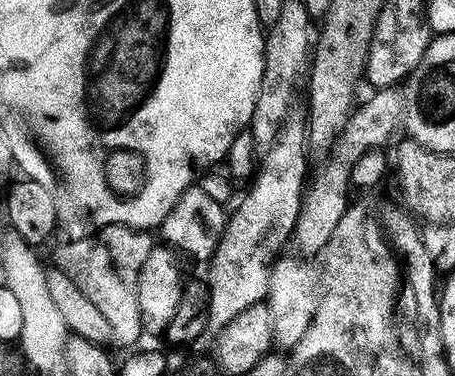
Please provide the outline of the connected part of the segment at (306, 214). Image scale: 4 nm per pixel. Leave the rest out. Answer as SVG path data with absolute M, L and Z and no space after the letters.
M387 87L375 90L372 95L363 106L358 105L352 111L345 128L324 159L325 164L317 176L312 177L310 186L304 193L299 207L298 220L295 222L291 237L293 246L295 242L298 249L296 251L300 255L315 256L327 246L328 240L332 238L333 229L337 228L338 220L341 220L341 216L344 215L349 205L350 176L353 166L371 148L384 147L385 142L394 134L395 130L400 129L403 119L404 93L398 87Z

